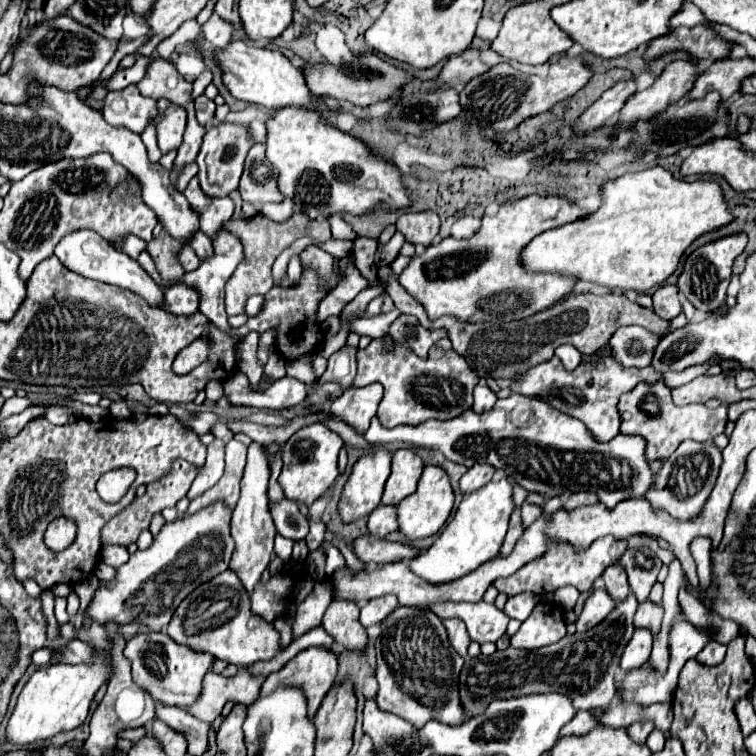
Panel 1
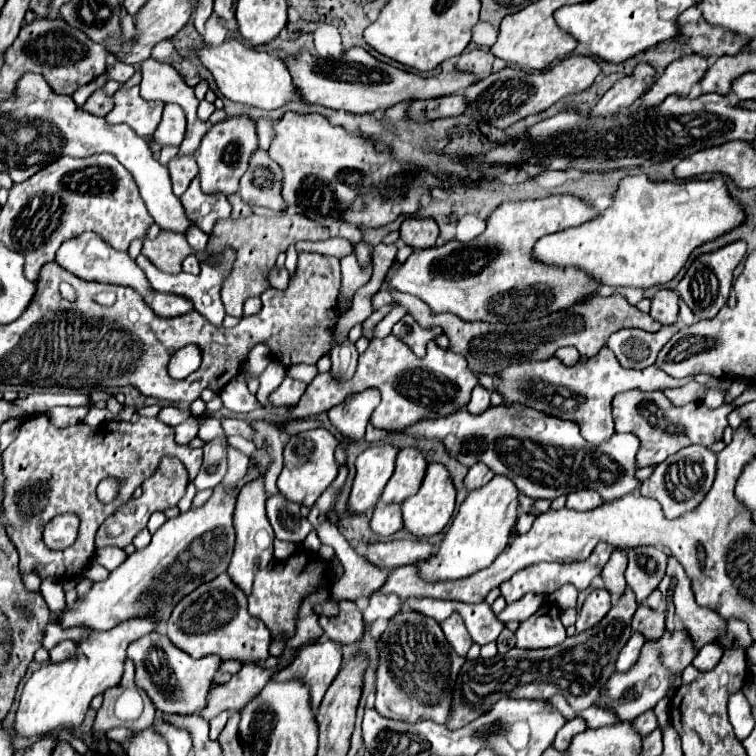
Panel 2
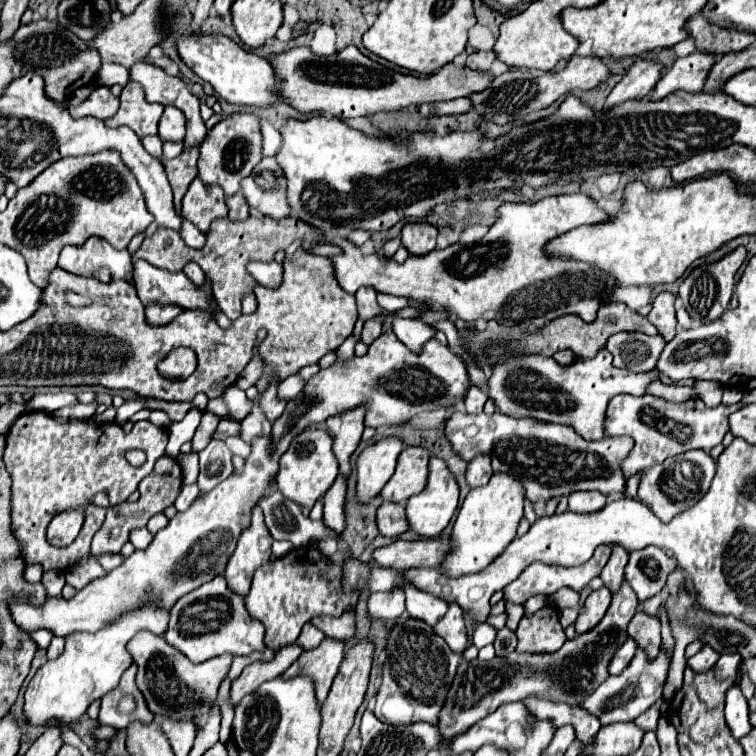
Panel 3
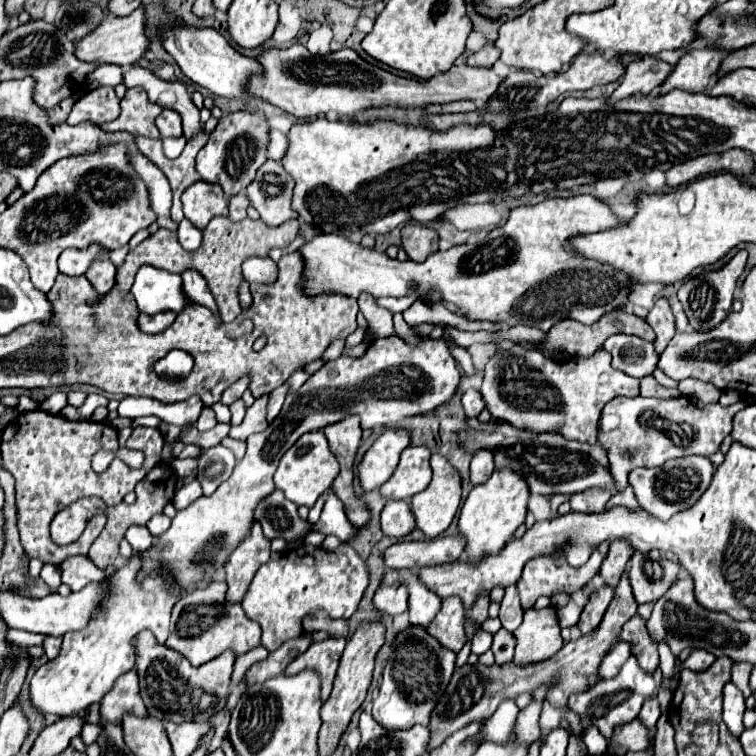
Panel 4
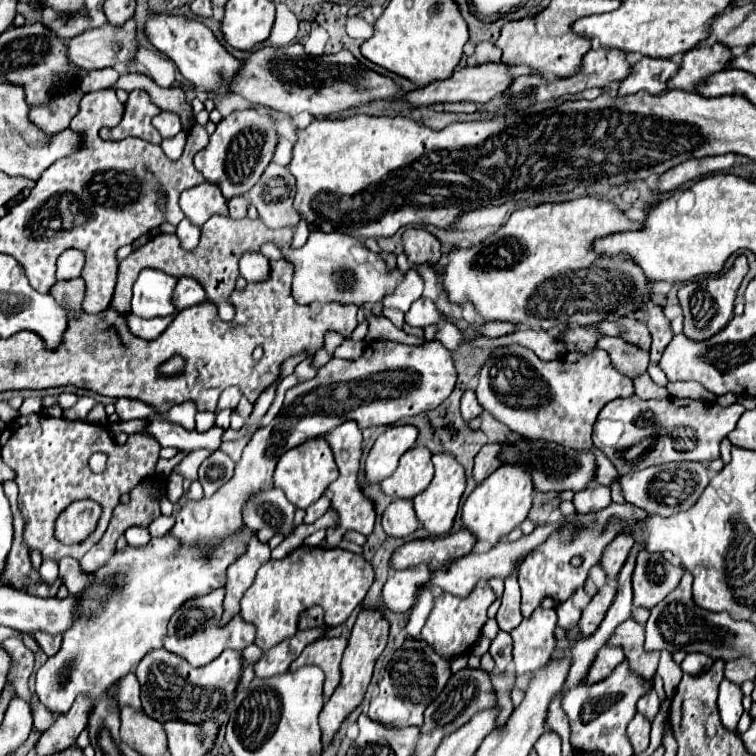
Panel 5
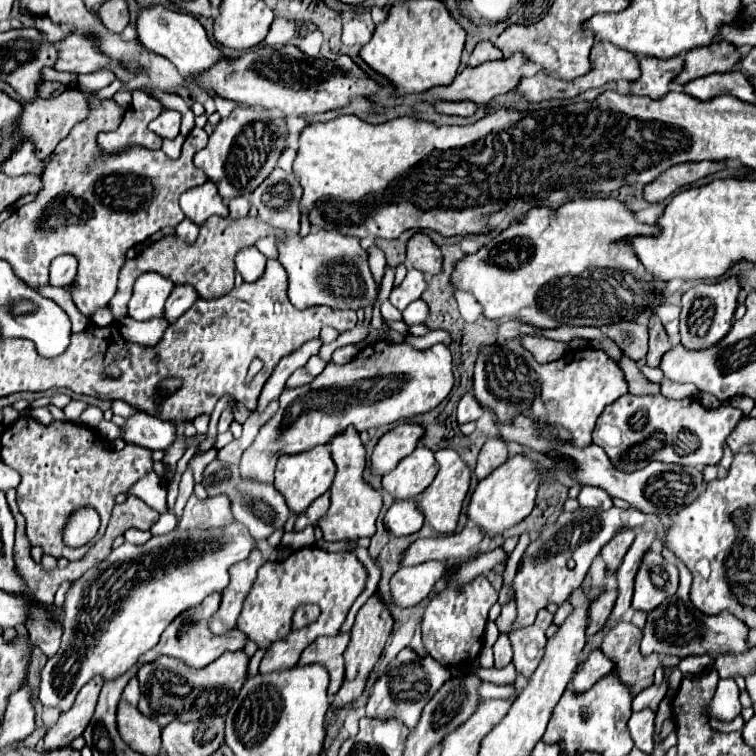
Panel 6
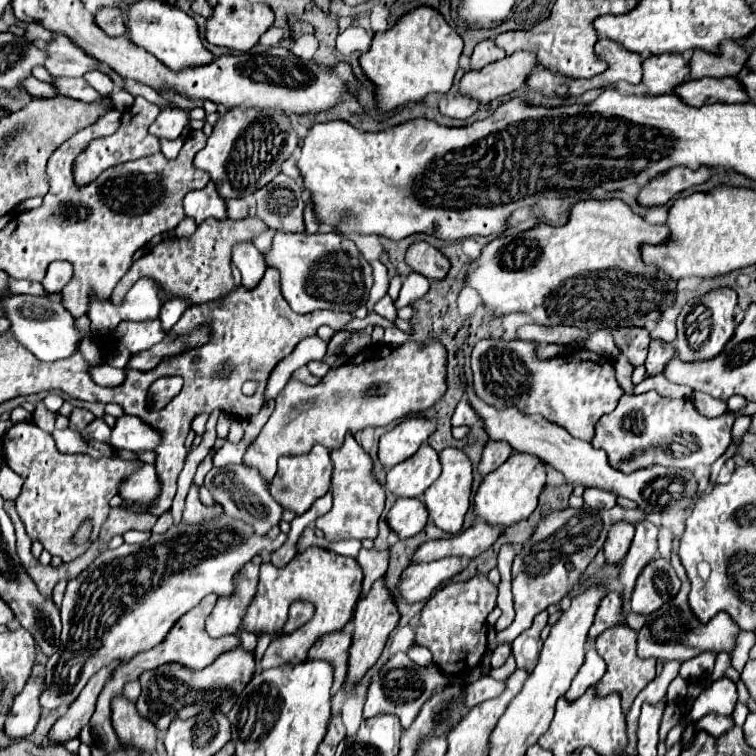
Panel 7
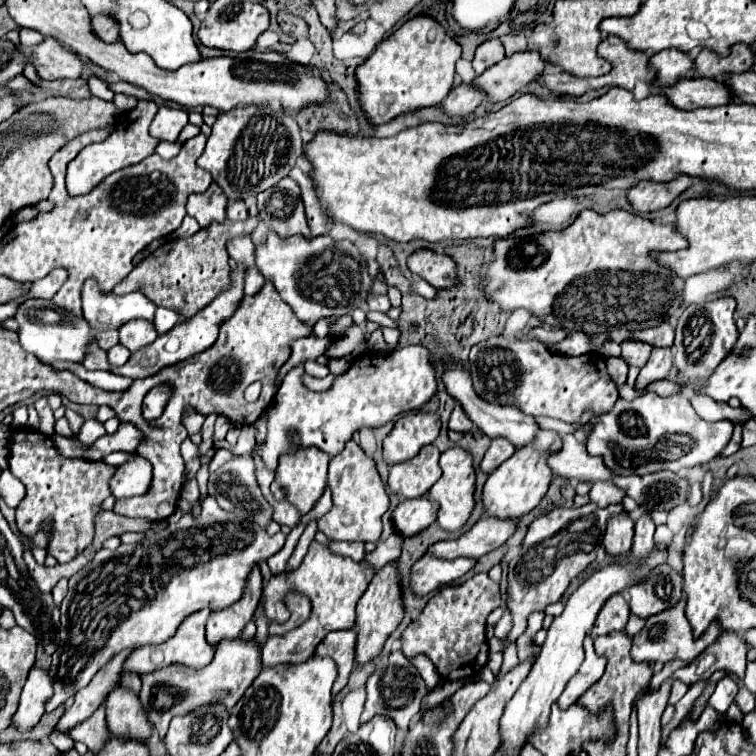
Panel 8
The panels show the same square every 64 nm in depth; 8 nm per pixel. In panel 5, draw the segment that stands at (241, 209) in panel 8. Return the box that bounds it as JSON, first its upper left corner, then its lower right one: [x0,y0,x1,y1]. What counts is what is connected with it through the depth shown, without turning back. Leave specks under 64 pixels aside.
[228,196,248,218]

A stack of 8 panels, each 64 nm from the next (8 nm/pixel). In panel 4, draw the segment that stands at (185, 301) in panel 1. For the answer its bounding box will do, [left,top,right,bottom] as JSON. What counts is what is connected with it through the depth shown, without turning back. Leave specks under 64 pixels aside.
[138,312,176,334]

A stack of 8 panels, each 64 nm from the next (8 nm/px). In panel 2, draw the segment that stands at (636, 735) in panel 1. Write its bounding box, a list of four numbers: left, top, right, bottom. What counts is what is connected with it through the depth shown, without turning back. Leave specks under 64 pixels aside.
[632,710,658,736]

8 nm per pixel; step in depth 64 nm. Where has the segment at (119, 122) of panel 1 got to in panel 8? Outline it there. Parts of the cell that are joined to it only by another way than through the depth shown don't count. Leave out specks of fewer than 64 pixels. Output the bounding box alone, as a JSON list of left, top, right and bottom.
[66,100,159,196]

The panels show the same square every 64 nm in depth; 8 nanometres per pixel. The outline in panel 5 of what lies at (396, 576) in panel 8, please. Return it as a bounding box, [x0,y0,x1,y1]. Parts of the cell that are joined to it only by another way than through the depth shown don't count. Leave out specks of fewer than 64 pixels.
[320,608,390,746]

